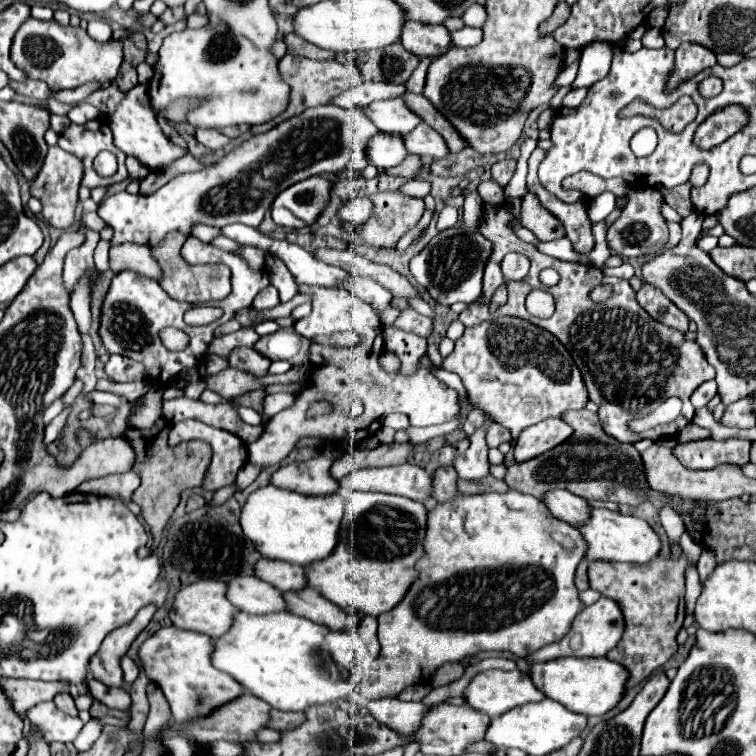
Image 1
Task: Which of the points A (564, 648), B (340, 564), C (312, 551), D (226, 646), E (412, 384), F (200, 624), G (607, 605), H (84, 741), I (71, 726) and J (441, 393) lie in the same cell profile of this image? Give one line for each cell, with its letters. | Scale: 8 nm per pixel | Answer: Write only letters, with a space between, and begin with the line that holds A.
A G
B
C
D
E J
F
H
I

